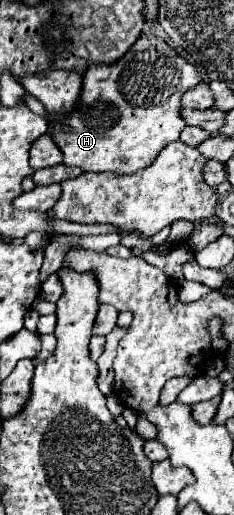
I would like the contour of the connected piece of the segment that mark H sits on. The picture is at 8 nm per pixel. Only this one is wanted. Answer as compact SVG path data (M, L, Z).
M142 33L142 37L130 47L130 53L116 61L114 65L90 65L82 79L82 93L78 99L76 109L68 115L60 113L46 113L50 123L60 123L64 127L50 127L50 135L58 149L64 155L66 167L79 167L84 172L110 171L110 173L136 173L144 169L158 157L158 153L178 141L186 121L182 119L182 95L196 87L202 81L198 69L180 57L164 39L156 37L154 33Z

